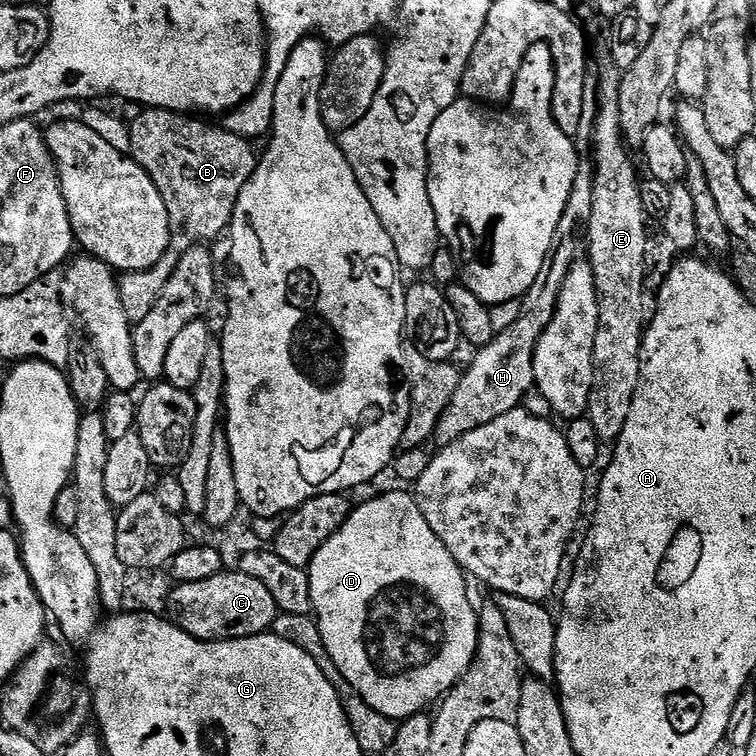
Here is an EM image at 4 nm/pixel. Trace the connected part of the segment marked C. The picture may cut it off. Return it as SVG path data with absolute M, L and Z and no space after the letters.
M225 570L206 582L176 584L168 598L167 619L195 640L237 640L262 636L276 621L278 609L270 590L239 570Z

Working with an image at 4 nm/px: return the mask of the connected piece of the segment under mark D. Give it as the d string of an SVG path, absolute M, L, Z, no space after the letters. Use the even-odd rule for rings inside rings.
M388 492L385 496L376 496L373 500L368 500L365 504L357 503L352 512L346 518L343 526L332 535L327 542L314 554L311 564L307 569L308 581L310 582L310 594L312 595L312 610L314 619L320 625L322 642L342 678L378 714L386 718L395 720L407 720L409 716L417 716L425 711L427 704L435 705L437 701L448 695L456 683L466 674L466 670L471 666L473 658L476 656L476 647L478 647L478 630L480 629L480 618L477 605L472 605L472 600L468 597L468 584L466 573L463 568L454 562L450 550L442 546L438 534L430 530L430 522L422 518L422 510L418 510L415 495L404 492Z

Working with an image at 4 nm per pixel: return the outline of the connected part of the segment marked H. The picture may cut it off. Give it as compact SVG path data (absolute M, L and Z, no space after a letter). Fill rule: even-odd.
M582 166L578 170L570 202L566 202L566 210L562 214L562 222L558 222L558 230L546 254L546 262L542 262L542 270L538 270L534 286L530 286L528 293L520 300L518 322L498 332L485 348L475 353L476 357L469 362L468 369L466 367L463 369L458 390L454 390L454 398L450 398L450 406L446 406L436 427L434 440L437 440L437 445L452 444L462 434L470 434L470 430L478 430L478 426L486 426L486 422L502 418L502 414L521 407L525 394L533 391L536 382L534 378L536 343L554 318L562 282L566 282L566 274L570 274L570 270L581 259L582 226L587 225L592 214L593 175L591 167Z

